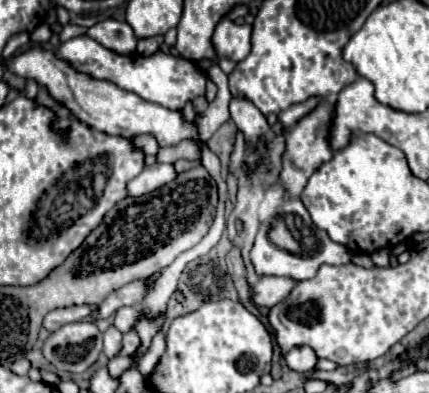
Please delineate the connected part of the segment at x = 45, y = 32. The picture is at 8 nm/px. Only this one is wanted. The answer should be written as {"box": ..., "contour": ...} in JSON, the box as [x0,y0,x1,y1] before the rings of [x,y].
{"box":[31,24,51,44],"contour":[[[41,24],[31,32],[31,42],[35,42],[35,44],[43,44],[49,38],[51,38],[51,28],[47,24]]]}

